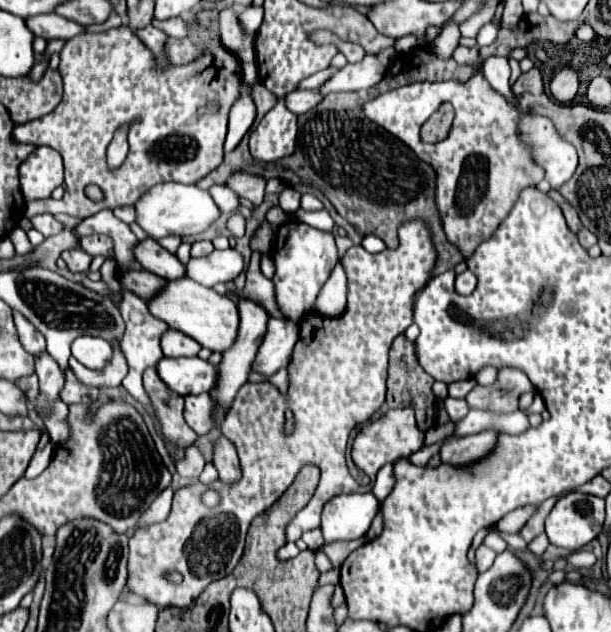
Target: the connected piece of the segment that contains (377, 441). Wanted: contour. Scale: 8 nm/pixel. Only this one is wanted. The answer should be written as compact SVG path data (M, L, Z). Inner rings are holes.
M407 404L405 408L389 410L379 420L363 424L359 434L355 436L351 458L353 458L355 466L361 468L371 478L371 484L373 484L379 468L383 468L385 464L393 464L399 458L407 458L409 454L417 452L423 446L423 438L425 438L425 434L417 428L417 422L415 422L413 404Z

